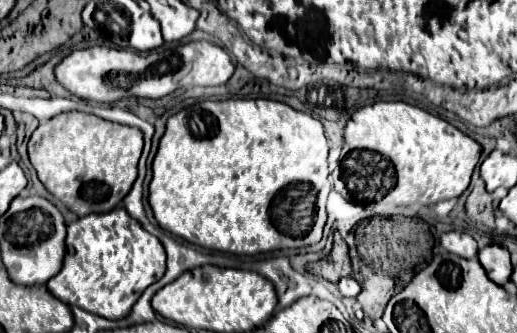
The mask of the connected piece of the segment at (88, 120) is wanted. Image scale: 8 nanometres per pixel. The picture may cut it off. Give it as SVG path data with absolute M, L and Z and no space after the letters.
M65 112L39 124L29 140L29 158L45 188L77 216L113 210L137 178L143 134L87 112Z

